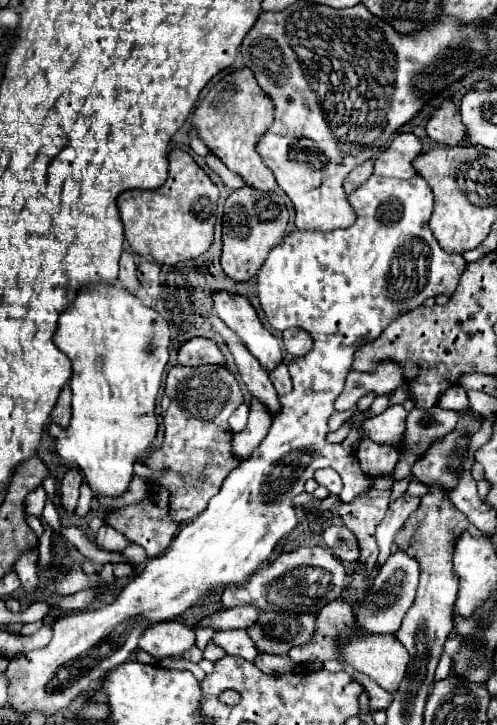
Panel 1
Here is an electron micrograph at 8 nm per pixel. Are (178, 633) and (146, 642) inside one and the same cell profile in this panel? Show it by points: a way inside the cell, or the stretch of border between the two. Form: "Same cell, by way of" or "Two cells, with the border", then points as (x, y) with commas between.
Same cell, by way of (162, 631)

